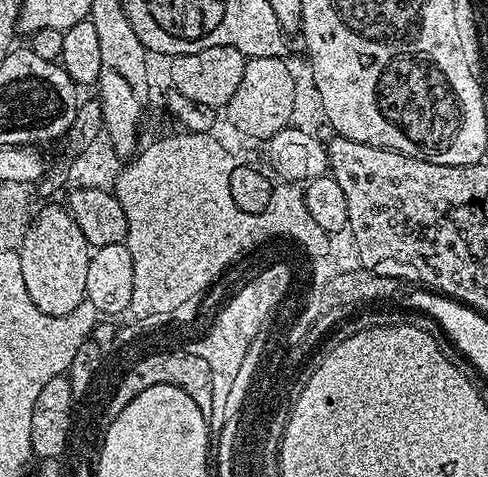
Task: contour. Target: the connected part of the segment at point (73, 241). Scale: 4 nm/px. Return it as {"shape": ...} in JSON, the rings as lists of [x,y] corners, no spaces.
{"shape":[[[48,202],[43,206],[45,206],[44,209],[41,207],[35,213],[35,219],[18,249],[22,262],[22,278],[26,282],[26,294],[30,294],[34,306],[38,306],[42,314],[69,316],[77,308],[78,302],[82,301],[80,294],[84,287],[84,274],[90,257],[90,245],[82,234],[82,230],[78,230],[78,222],[74,222],[67,207],[60,205],[59,208],[56,202]]]}

